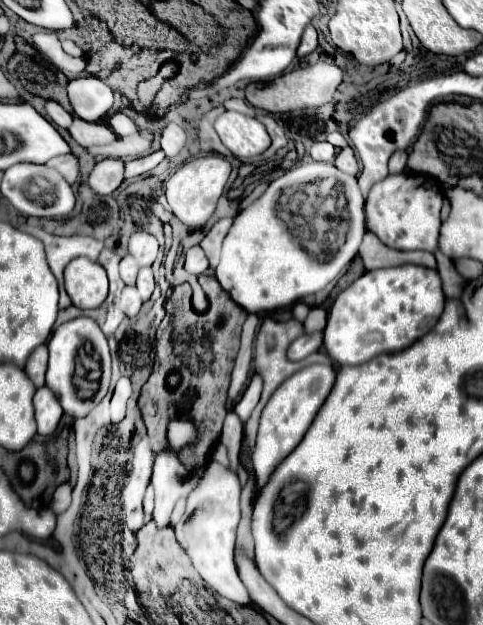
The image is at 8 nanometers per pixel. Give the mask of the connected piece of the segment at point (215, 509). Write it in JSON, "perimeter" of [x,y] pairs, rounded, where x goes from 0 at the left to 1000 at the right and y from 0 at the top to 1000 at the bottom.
{"perimeter":[[[439,739],[431,749],[427,765],[418,774],[393,790],[385,803],[385,822],[364,838],[369,867],[381,874],[385,886],[393,890],[406,915],[427,928],[427,934],[455,954],[497,966],[497,970],[526,970],[513,954],[509,938],[501,934],[489,902],[480,893],[489,845],[497,835],[497,768],[476,749],[460,749],[455,742]]]}

